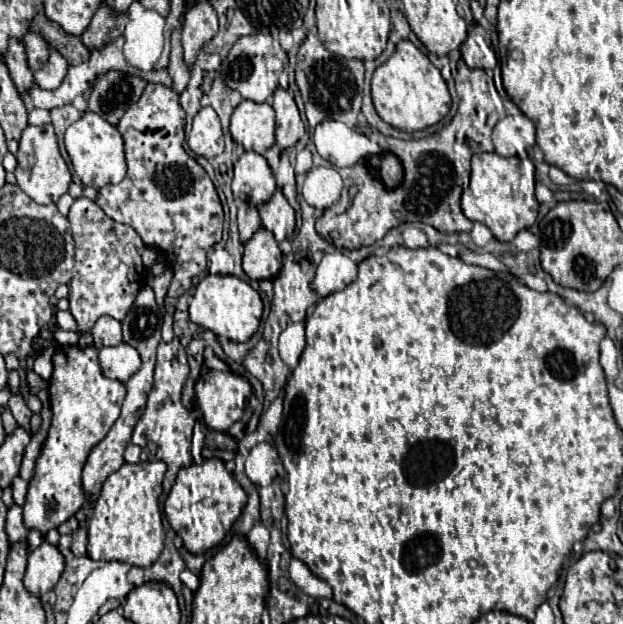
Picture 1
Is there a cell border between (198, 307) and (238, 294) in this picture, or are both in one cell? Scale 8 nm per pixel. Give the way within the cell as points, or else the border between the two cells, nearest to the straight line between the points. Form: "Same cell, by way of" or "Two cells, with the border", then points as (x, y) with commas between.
Same cell, by way of (239, 295)

